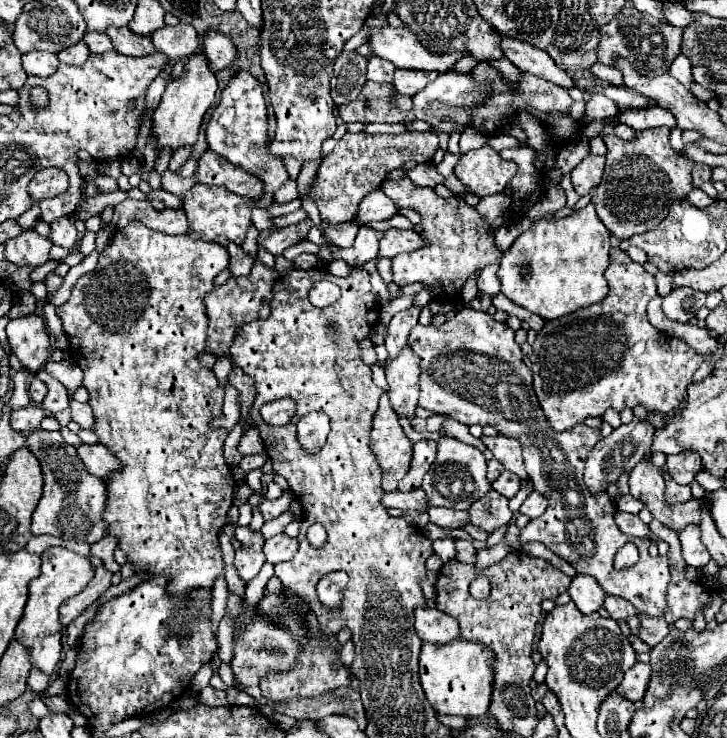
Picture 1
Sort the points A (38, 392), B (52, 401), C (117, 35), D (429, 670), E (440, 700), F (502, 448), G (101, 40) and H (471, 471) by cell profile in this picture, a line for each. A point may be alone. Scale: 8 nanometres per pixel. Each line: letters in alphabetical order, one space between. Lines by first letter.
A
B
C
D E
F
G
H

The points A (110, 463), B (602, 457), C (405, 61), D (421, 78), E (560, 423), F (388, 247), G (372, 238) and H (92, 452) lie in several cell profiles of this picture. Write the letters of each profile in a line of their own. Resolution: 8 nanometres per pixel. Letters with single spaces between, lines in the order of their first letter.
A H
B
C
D
E
F
G

